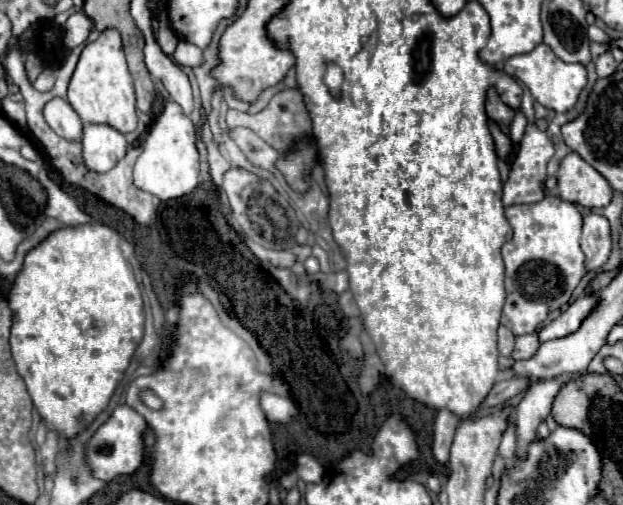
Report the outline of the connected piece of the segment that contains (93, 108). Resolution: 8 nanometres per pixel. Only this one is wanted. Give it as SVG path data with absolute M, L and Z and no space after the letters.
M115 28L103 30L95 42L83 48L69 82L67 100L81 116L83 124L109 124L123 134L133 132L137 128L133 80L121 46L121 36L119 32L115 32Z

